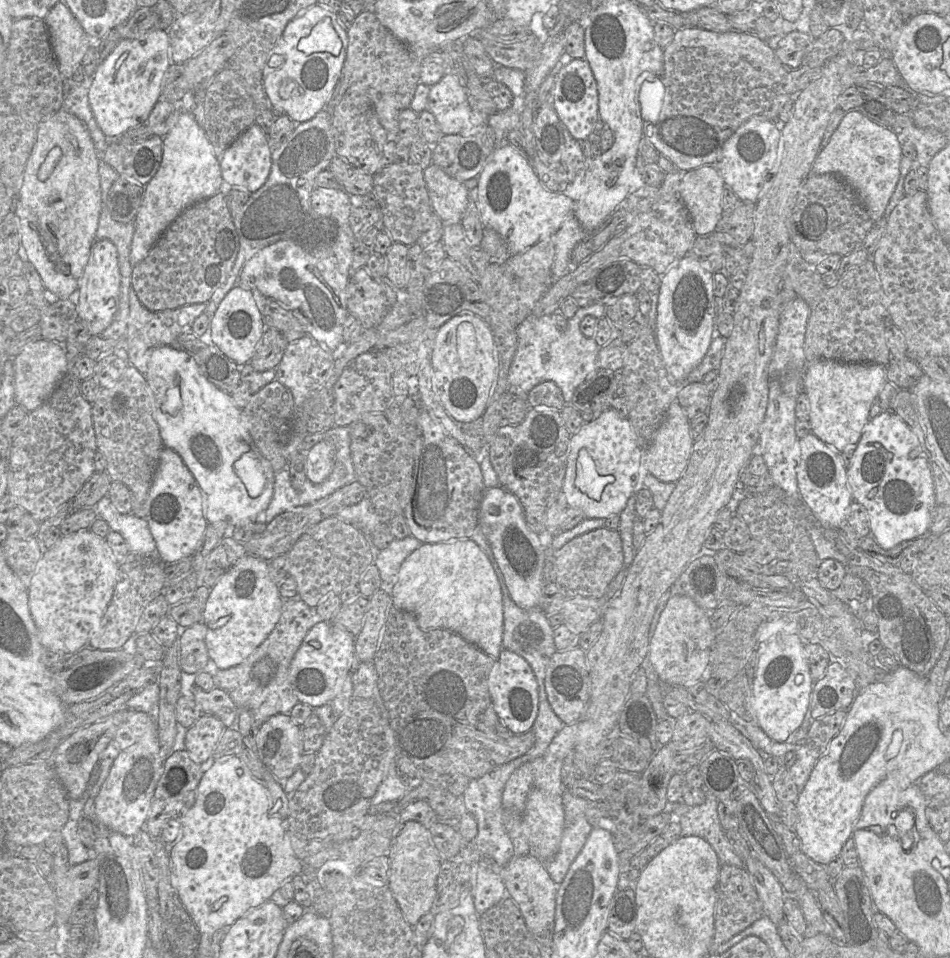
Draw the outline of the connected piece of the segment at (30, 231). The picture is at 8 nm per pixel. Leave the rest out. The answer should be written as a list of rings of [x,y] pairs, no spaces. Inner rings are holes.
[[[64,107],[37,125],[36,140],[27,160],[13,212],[18,219],[21,252],[39,273],[45,290],[71,299],[89,261],[101,213],[99,155],[91,136],[75,115]]]

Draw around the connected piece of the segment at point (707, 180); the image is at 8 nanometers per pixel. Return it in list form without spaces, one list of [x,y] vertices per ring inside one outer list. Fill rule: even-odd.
[[[703,165],[682,177],[678,197],[690,215],[697,236],[715,232],[723,213],[721,199],[725,186],[716,166]]]

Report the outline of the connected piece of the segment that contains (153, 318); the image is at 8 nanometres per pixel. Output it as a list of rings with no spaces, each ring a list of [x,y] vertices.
[[[133,288],[129,291],[129,317],[127,331],[124,337],[124,345],[128,352],[131,366],[145,375],[152,350],[158,346],[170,346],[182,349],[177,338],[185,333],[191,332],[195,319],[206,310],[205,303],[196,303],[182,306],[176,309],[168,309],[160,312],[152,312],[146,309],[139,301]]]

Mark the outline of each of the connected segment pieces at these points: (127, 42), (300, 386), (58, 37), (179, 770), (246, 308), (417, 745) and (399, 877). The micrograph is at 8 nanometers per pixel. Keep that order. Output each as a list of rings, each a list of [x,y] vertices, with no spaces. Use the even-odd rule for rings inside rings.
[[[151,30],[139,38],[120,39],[110,54],[98,65],[88,88],[88,100],[95,120],[108,139],[117,139],[130,129],[145,124],[154,105],[161,99],[164,75],[172,64],[166,30]]]
[[[305,334],[299,340],[287,345],[276,369],[264,372],[253,371],[253,379],[249,383],[251,394],[258,392],[264,386],[276,380],[291,392],[296,414],[307,402],[311,393],[314,393],[304,386],[302,375],[303,357],[313,343],[314,340]]]
[[[58,1],[45,18],[58,69],[63,80],[71,77],[89,47],[99,47],[100,38],[88,35],[63,1]]]
[[[185,749],[172,751],[164,761],[162,775],[156,785],[147,818],[141,829],[153,838],[160,838],[166,823],[172,818],[181,818],[187,809],[186,798],[190,792],[197,789],[203,773],[201,764],[195,762]]]
[[[238,285],[223,298],[210,319],[209,327],[213,345],[238,366],[250,362],[266,328],[251,290],[244,290]]]
[[[391,605],[373,664],[389,715],[397,760],[398,757],[407,758],[416,771],[416,777],[422,781],[446,784],[455,775],[478,779],[525,755],[533,746],[534,735],[531,731],[502,738],[482,722],[482,714],[492,706],[488,679],[495,661],[455,633],[445,629],[421,629],[415,615]]]
[[[407,821],[393,838],[388,859],[388,887],[397,901],[405,920],[414,926],[426,913],[432,912],[438,895],[437,875],[441,862],[458,861],[458,855],[466,843],[458,829],[449,825],[434,823],[429,828],[415,821]]]

